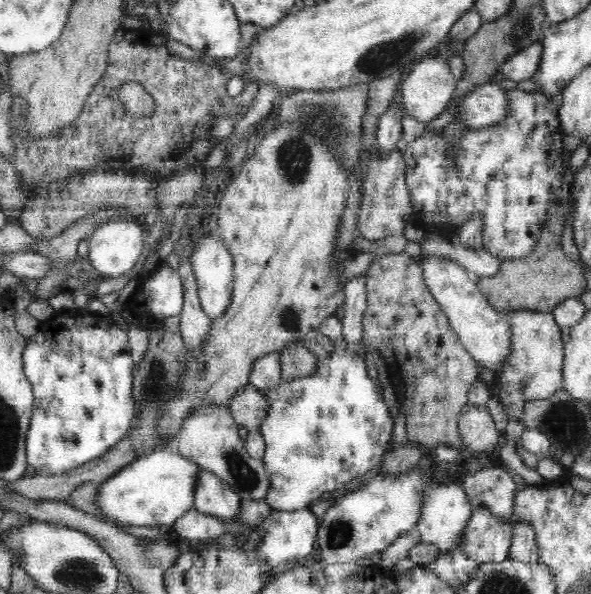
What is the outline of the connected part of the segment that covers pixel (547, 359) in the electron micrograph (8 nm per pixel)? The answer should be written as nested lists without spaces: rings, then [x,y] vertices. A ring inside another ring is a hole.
[[[513,310],[507,314],[511,325],[511,354],[501,373],[495,376],[495,392],[506,414],[522,419],[524,404],[528,400],[541,400],[563,388],[563,352],[561,327],[553,313]]]

